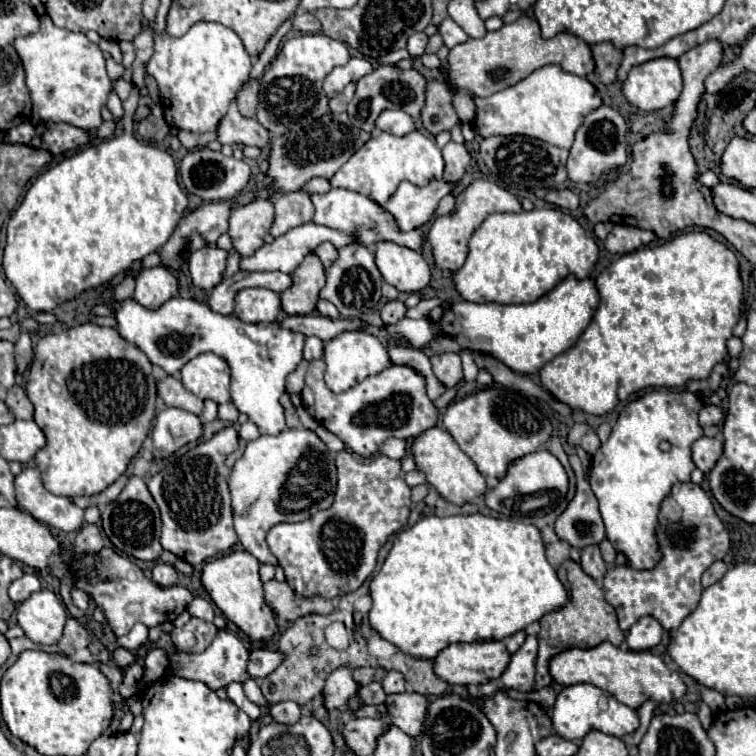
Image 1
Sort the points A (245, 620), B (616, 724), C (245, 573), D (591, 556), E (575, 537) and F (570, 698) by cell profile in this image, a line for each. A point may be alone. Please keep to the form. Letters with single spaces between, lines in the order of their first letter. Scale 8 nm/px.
A C
B F
D
E

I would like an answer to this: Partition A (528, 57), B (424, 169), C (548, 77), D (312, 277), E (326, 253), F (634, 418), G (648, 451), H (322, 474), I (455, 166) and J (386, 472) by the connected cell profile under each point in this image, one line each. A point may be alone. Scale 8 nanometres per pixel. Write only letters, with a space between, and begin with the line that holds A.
A
B
C
D
E
F G
H
I
J

